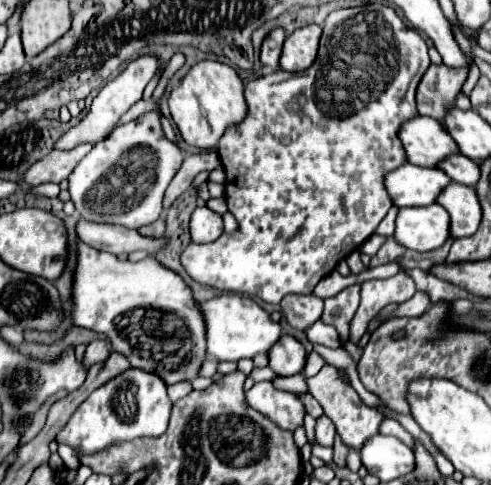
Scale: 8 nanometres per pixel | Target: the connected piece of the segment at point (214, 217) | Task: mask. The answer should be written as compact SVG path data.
M196 208L190 218L190 236L192 242L202 244L202 242L212 242L224 232L222 228L222 216L212 212L210 208Z

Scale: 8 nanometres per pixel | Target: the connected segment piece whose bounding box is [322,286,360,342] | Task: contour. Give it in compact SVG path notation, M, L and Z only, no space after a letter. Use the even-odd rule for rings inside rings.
M348 286L340 294L324 300L324 314L322 322L336 326L340 332L340 340L348 340L348 324L360 304L360 286Z

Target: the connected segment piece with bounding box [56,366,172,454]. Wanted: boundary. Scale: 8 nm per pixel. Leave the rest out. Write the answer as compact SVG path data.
M128 368L122 374L114 376L100 388L96 388L70 416L68 424L56 436L58 442L64 442L82 452L100 452L114 444L116 440L132 440L136 436L160 436L168 428L172 402L166 394L166 384L154 372L142 368Z

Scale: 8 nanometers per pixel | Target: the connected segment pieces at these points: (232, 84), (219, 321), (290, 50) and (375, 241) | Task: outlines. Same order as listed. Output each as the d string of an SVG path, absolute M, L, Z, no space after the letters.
M202 60L190 68L190 72L182 78L180 86L170 94L170 112L182 134L182 138L202 150L210 150L218 144L220 136L228 128L246 116L248 106L244 104L244 84L238 72L226 64L214 60Z
M222 294L200 302L200 312L206 324L206 350L208 356L218 358L220 362L240 358L252 358L258 352L268 352L270 344L280 340L280 324L272 322L270 316L248 296L242 294Z
M316 24L304 26L286 36L280 56L280 70L302 72L304 68L308 68L316 58L318 40L320 40L320 26Z
M372 234L362 246L360 246L360 252L362 254L368 254L368 256L374 256L378 252L378 248L384 244L384 236L378 236L378 234Z

